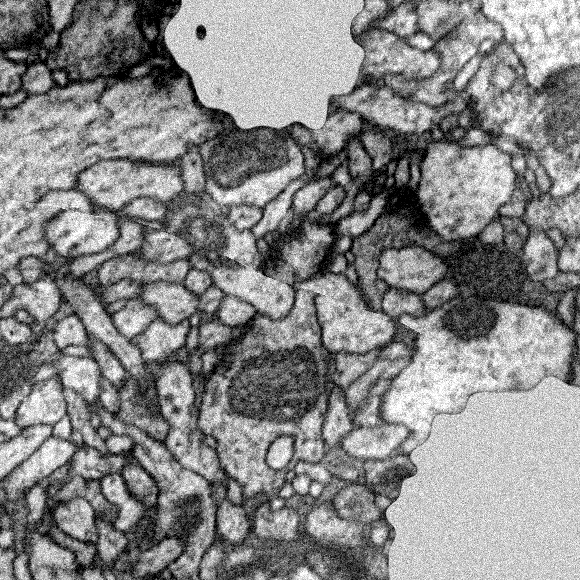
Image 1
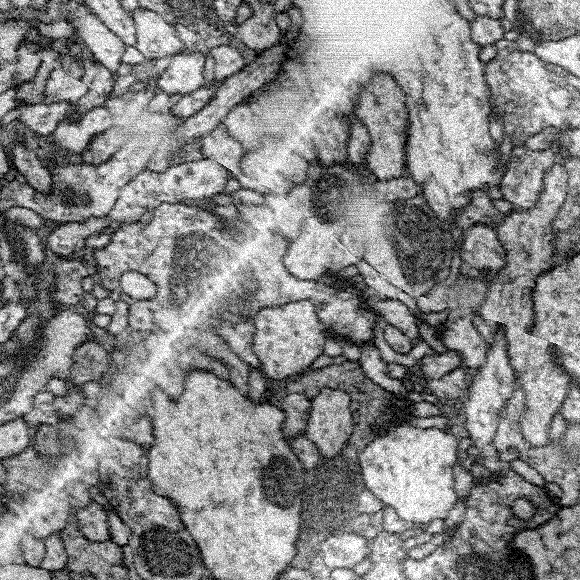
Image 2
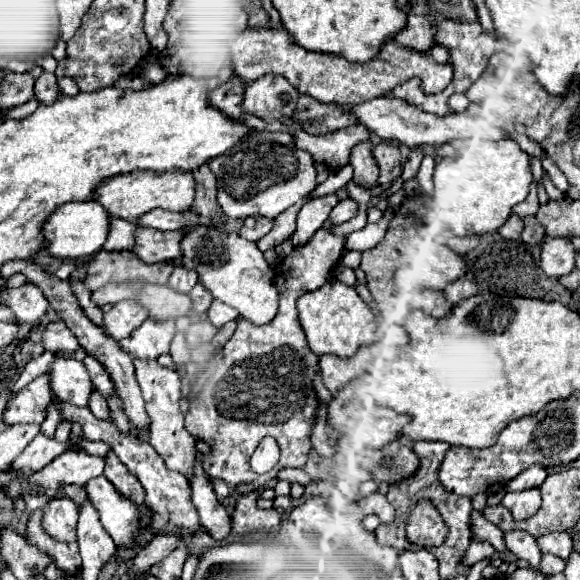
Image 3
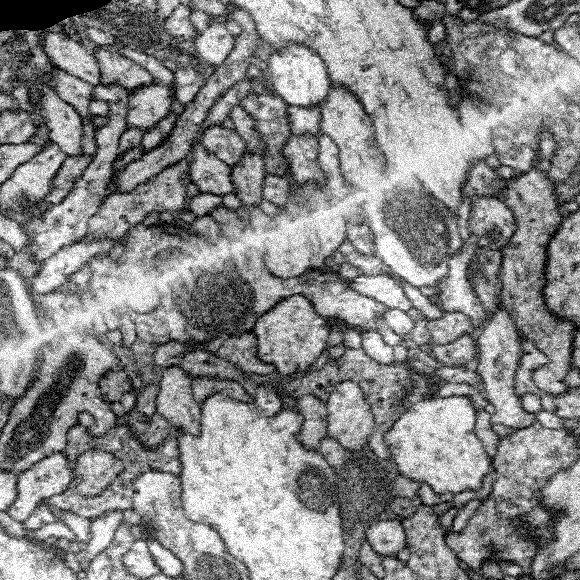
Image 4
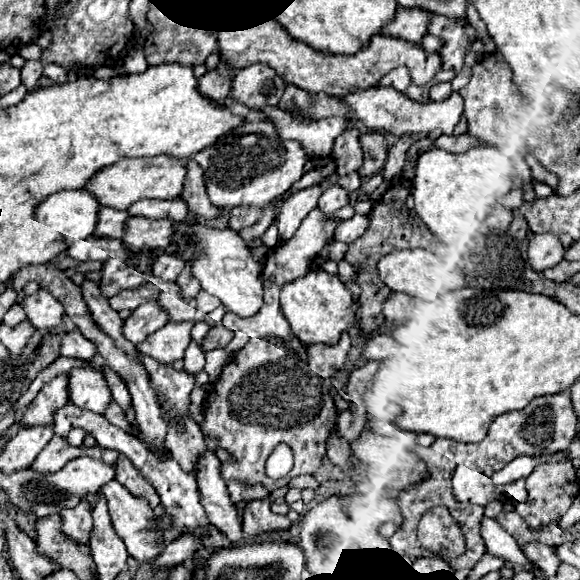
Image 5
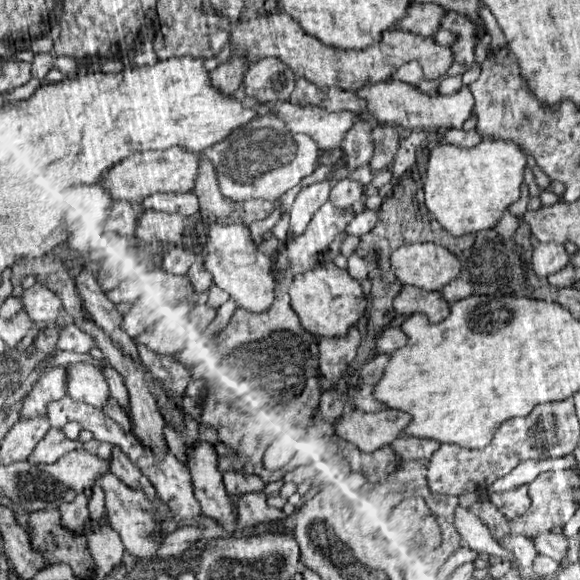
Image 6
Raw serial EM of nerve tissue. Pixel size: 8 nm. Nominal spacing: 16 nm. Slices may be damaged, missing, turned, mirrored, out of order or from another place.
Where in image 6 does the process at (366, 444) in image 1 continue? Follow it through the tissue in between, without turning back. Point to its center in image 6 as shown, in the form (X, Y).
(368, 432)

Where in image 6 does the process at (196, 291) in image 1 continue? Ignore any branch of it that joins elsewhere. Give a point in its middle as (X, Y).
(179, 260)

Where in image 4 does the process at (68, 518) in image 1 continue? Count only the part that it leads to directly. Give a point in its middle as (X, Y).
(14, 127)

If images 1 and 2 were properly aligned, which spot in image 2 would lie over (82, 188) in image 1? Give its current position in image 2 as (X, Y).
(374, 75)

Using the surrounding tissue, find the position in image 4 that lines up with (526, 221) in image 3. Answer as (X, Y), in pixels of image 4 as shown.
(414, 498)

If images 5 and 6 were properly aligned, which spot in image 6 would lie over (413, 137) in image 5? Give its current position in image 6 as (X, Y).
(424, 132)

